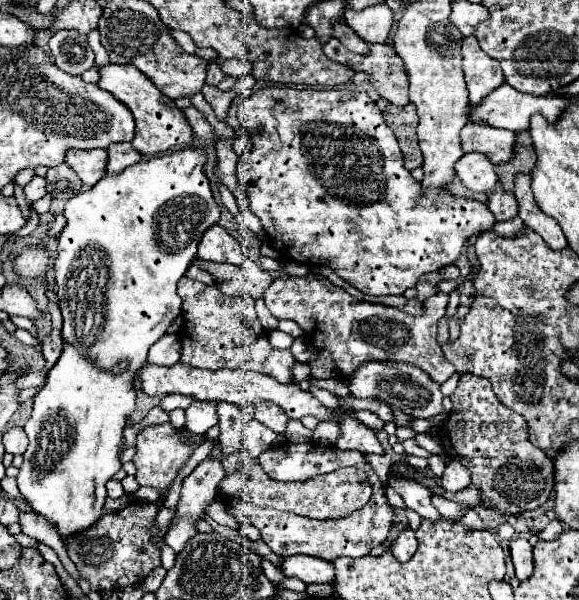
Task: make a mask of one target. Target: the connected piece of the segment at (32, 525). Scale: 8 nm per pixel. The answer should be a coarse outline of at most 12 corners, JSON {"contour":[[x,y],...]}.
{"contour":[[23,512],[19,524],[23,534],[53,548],[59,560],[76,581],[77,568],[67,558],[67,548],[57,526],[47,516]]}

